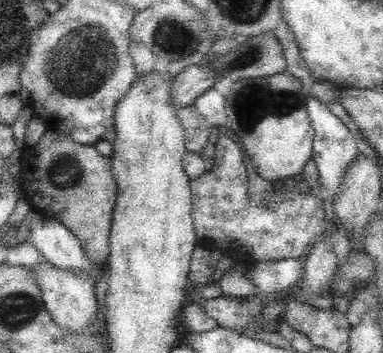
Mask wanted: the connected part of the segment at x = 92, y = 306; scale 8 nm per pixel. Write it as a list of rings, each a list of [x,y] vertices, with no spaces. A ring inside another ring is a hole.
[[[44,258],[29,268],[42,292],[42,301],[51,318],[66,331],[81,331],[97,314],[96,281],[84,269],[59,269]]]

